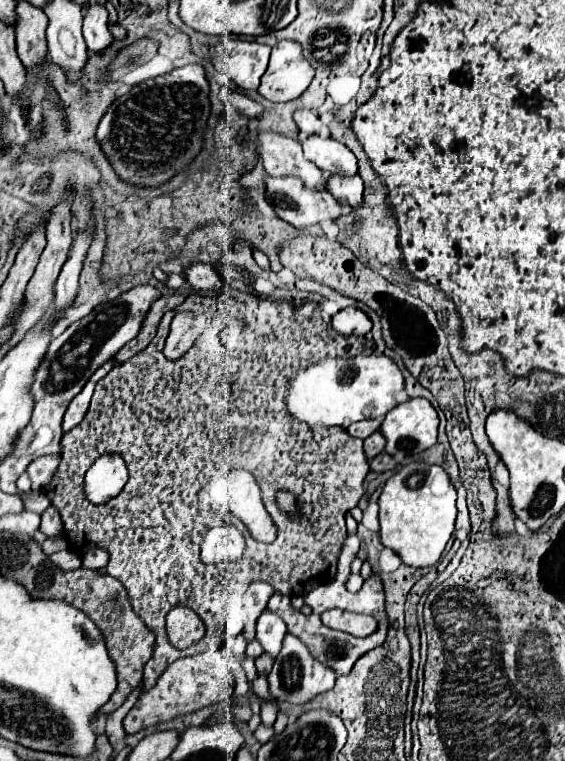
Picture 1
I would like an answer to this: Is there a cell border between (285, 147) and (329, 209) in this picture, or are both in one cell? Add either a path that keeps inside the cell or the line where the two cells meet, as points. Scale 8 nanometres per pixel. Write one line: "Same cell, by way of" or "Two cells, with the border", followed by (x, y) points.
Two cells, with the border (269, 176), (276, 178), (294, 177), (304, 182), (304, 186), (307, 189), (314, 189), (317, 191), (328, 190)

